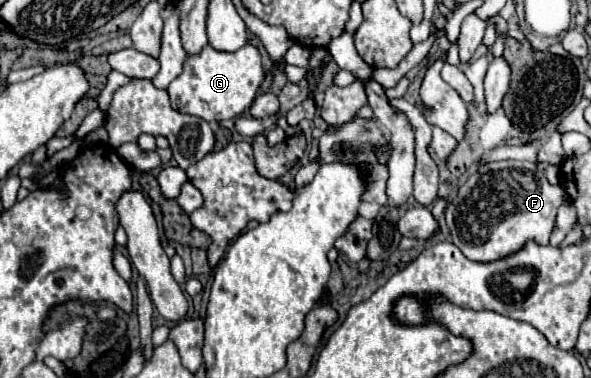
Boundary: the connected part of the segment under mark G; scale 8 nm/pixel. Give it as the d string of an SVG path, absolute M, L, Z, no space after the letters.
M207 44L199 54L187 56L183 72L169 84L167 94L177 112L203 118L205 122L221 122L241 116L251 106L261 84L263 66L261 54L255 46L245 44L237 52L221 52Z

